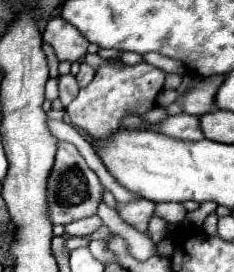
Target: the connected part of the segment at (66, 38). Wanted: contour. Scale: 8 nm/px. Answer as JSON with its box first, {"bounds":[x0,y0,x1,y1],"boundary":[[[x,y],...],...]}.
{"bounds":[43,17,89,61],"boundary":[[[51,17],[43,31],[43,41],[49,43],[59,61],[79,61],[87,53],[89,41],[63,17]]]}

